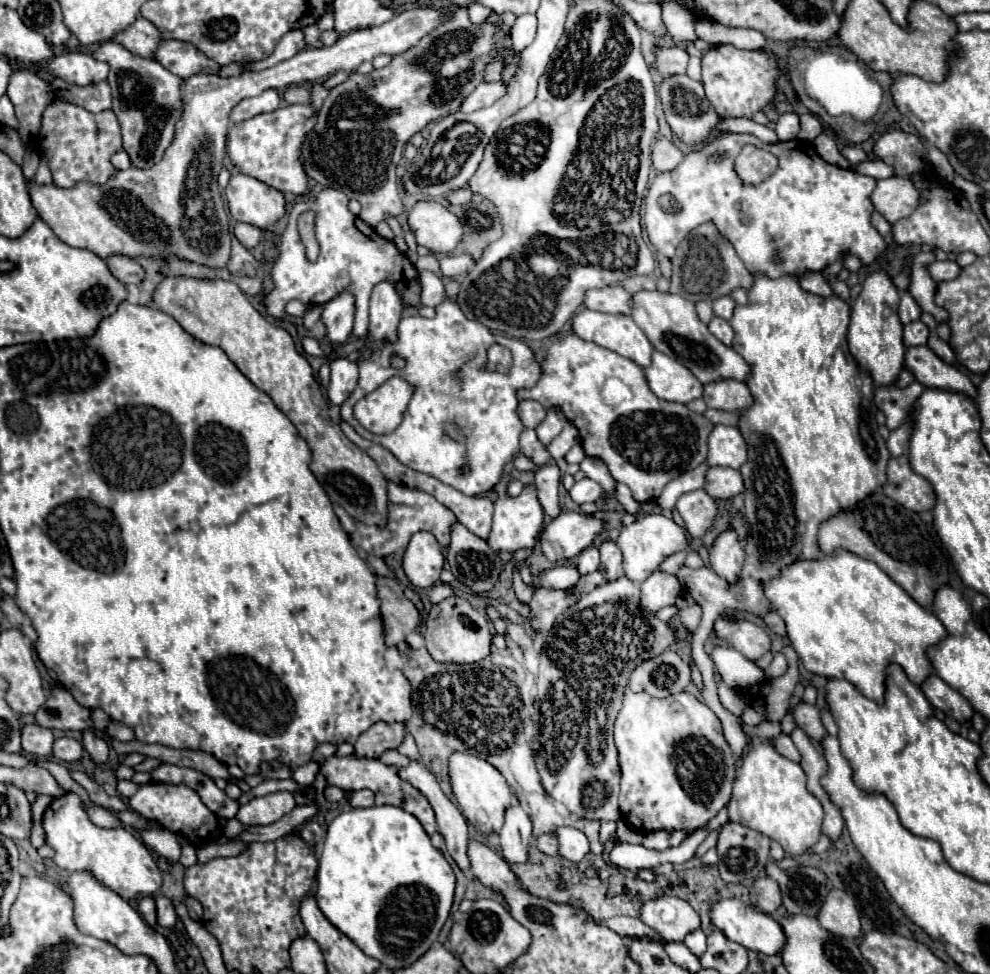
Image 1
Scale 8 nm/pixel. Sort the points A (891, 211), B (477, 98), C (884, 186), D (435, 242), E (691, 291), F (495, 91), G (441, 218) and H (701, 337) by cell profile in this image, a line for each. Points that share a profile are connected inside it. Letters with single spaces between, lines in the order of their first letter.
A C
B F
D G
E
H

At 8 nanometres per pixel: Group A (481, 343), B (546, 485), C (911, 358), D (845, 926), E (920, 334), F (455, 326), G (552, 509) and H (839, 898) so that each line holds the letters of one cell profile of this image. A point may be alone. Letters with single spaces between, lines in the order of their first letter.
A F
B G
C
D H
E

